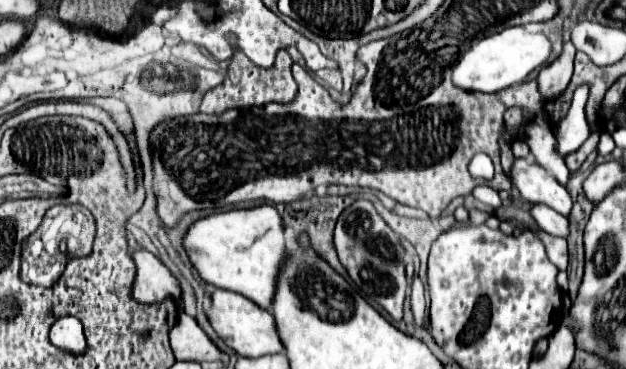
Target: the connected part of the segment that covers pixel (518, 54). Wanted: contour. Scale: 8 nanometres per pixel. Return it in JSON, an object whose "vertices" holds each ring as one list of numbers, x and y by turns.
{"vertices":[[524,26,506,28,498,34,490,34,472,44,470,50,466,50,464,56,456,62,452,82,456,82,456,86,464,90,498,92,506,86,524,82,532,70,544,66,548,56,550,56,550,40,544,34,530,32]]}

